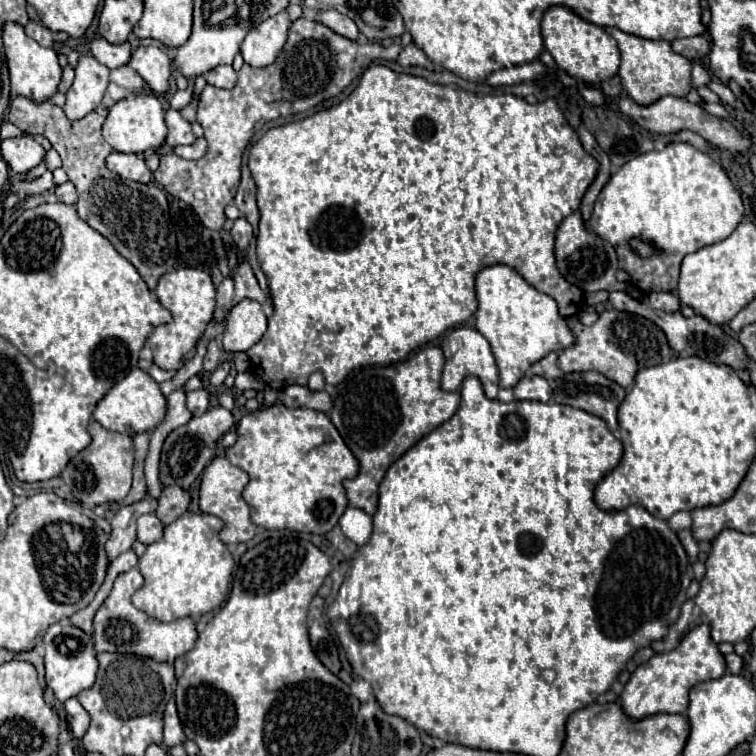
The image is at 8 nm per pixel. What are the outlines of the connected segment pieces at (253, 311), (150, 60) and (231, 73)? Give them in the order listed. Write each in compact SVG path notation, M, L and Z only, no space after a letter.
M242 299L230 309L226 317L222 347L228 353L248 351L252 345L260 341L264 331L266 331L266 315L262 313L260 303L252 299Z
M148 45L148 47L138 47L132 53L132 59L128 63L134 71L142 75L142 79L148 83L148 87L162 95L170 87L170 55L164 53L162 49Z
M232 65L214 67L212 71L202 73L202 77L206 79L206 83L210 83L218 89L232 89L236 85L236 71L232 69Z

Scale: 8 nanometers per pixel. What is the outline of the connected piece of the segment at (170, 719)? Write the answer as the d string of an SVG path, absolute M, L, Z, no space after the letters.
M170 699L170 703L166 705L166 711L164 711L164 745L170 749L184 741L186 741L186 735L182 731L182 723L176 713L176 703L174 699Z

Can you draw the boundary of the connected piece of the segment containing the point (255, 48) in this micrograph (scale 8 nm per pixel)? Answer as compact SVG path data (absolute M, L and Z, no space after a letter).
M282 11L270 19L262 21L254 29L250 29L242 43L244 63L248 63L252 67L266 67L266 65L274 63L280 49L286 43L288 27L290 27L288 13Z

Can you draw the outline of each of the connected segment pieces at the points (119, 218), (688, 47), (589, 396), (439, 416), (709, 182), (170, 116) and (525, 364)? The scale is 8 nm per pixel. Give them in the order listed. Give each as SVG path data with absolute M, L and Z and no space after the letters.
M16 97L8 109L8 121L14 123L20 131L40 133L48 137L52 147L62 157L62 169L78 189L80 219L102 233L116 247L116 251L136 267L148 289L154 293L158 279L164 273L172 271L176 261L176 251L168 247L168 201L160 187L126 181L108 171L104 159L112 149L102 137L104 117L92 111L82 119L70 121L64 115L62 107L52 105L50 101L36 103L28 97Z
M704 35L674 39L670 45L672 45L674 53L678 53L678 55L690 59L690 61L702 59L708 53L708 49L710 49L710 43L708 43L708 39Z
M566 373L560 379L552 381L552 395L556 403L598 415L608 423L612 431L618 429L616 411L624 401L626 391L600 373Z
M424 347L394 365L354 369L340 385L336 385L338 397L334 397L330 419L346 441L348 449L360 461L360 473L354 479L342 483L350 507L358 507L374 515L378 507L378 485L384 479L386 469L414 443L418 443L456 413L460 405L460 393L448 393L440 389L442 369L442 349Z
M668 143L662 151L650 151L634 157L610 177L594 203L590 227L616 249L620 269L632 277L632 285L636 289L642 293L674 293L684 255L726 239L738 227L742 215L742 199L718 161L690 143Z
M174 109L166 111L166 125L168 125L168 137L166 143L176 147L176 145L190 145L194 143L194 133L190 129L190 123L182 119L182 115Z
M490 265L476 275L476 329L488 339L500 371L500 387L514 387L520 377L550 351L562 351L574 343L566 319L558 315L556 301L528 285L512 267Z

